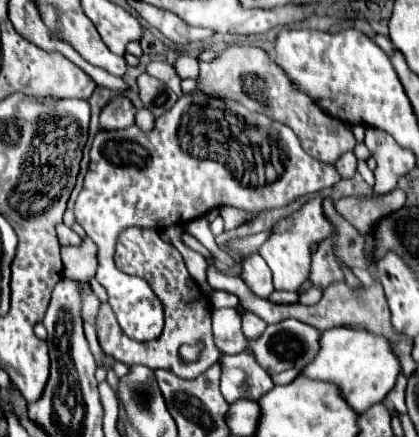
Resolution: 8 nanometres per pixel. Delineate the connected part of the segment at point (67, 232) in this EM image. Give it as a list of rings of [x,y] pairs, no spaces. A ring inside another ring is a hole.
[[[59,224],[57,226],[57,236],[59,236],[59,244],[61,246],[79,246],[83,242],[83,238],[79,234],[75,234],[69,226]]]

